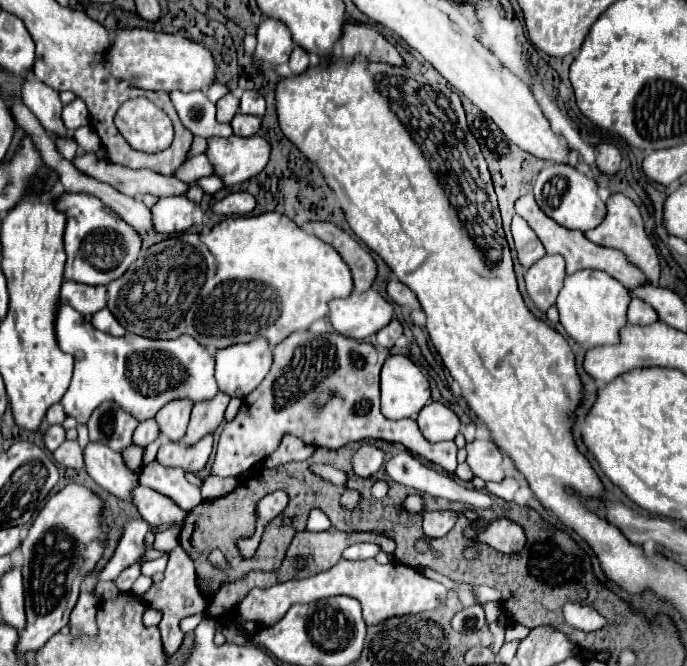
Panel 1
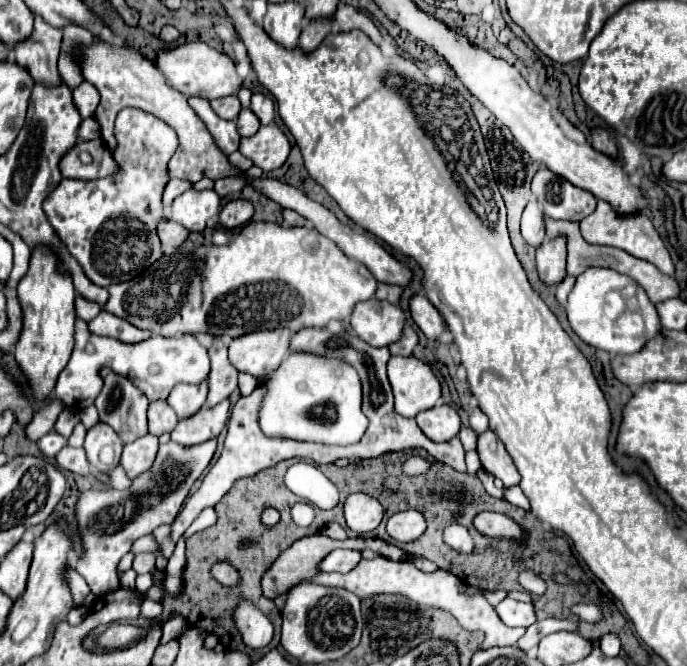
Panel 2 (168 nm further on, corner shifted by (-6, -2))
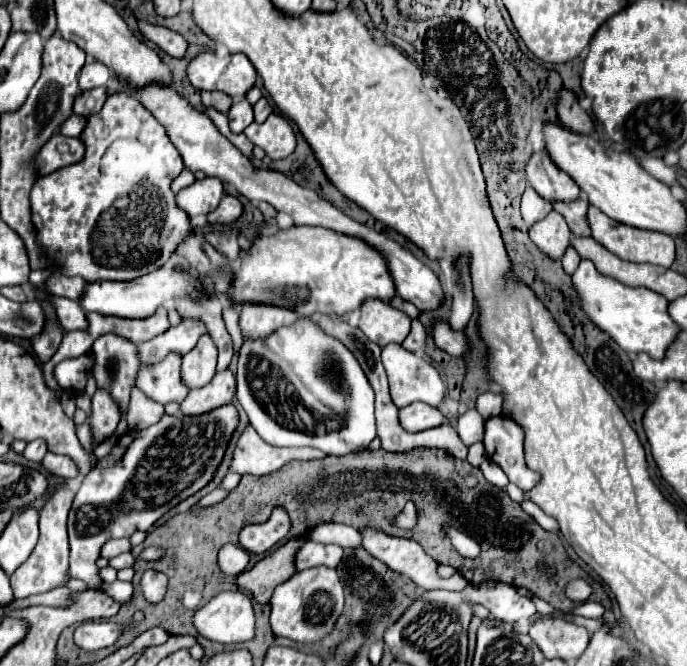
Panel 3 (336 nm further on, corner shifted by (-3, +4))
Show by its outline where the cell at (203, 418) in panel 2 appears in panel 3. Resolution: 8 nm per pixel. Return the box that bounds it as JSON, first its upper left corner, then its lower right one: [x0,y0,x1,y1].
[181,370,235,416]

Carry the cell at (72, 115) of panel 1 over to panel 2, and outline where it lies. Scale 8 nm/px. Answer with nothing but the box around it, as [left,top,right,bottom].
[74,82,100,118]

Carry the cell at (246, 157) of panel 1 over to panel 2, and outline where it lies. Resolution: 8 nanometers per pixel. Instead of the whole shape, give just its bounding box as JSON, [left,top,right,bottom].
[240,122,290,172]

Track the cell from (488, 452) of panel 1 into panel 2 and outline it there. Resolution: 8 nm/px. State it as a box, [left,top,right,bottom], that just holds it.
[478,430,520,488]

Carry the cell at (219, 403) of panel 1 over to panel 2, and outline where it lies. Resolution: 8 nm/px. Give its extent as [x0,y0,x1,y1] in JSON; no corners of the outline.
[206,336,238,406]

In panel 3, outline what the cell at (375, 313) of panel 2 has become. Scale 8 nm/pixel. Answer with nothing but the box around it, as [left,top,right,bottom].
[359,298,411,346]

